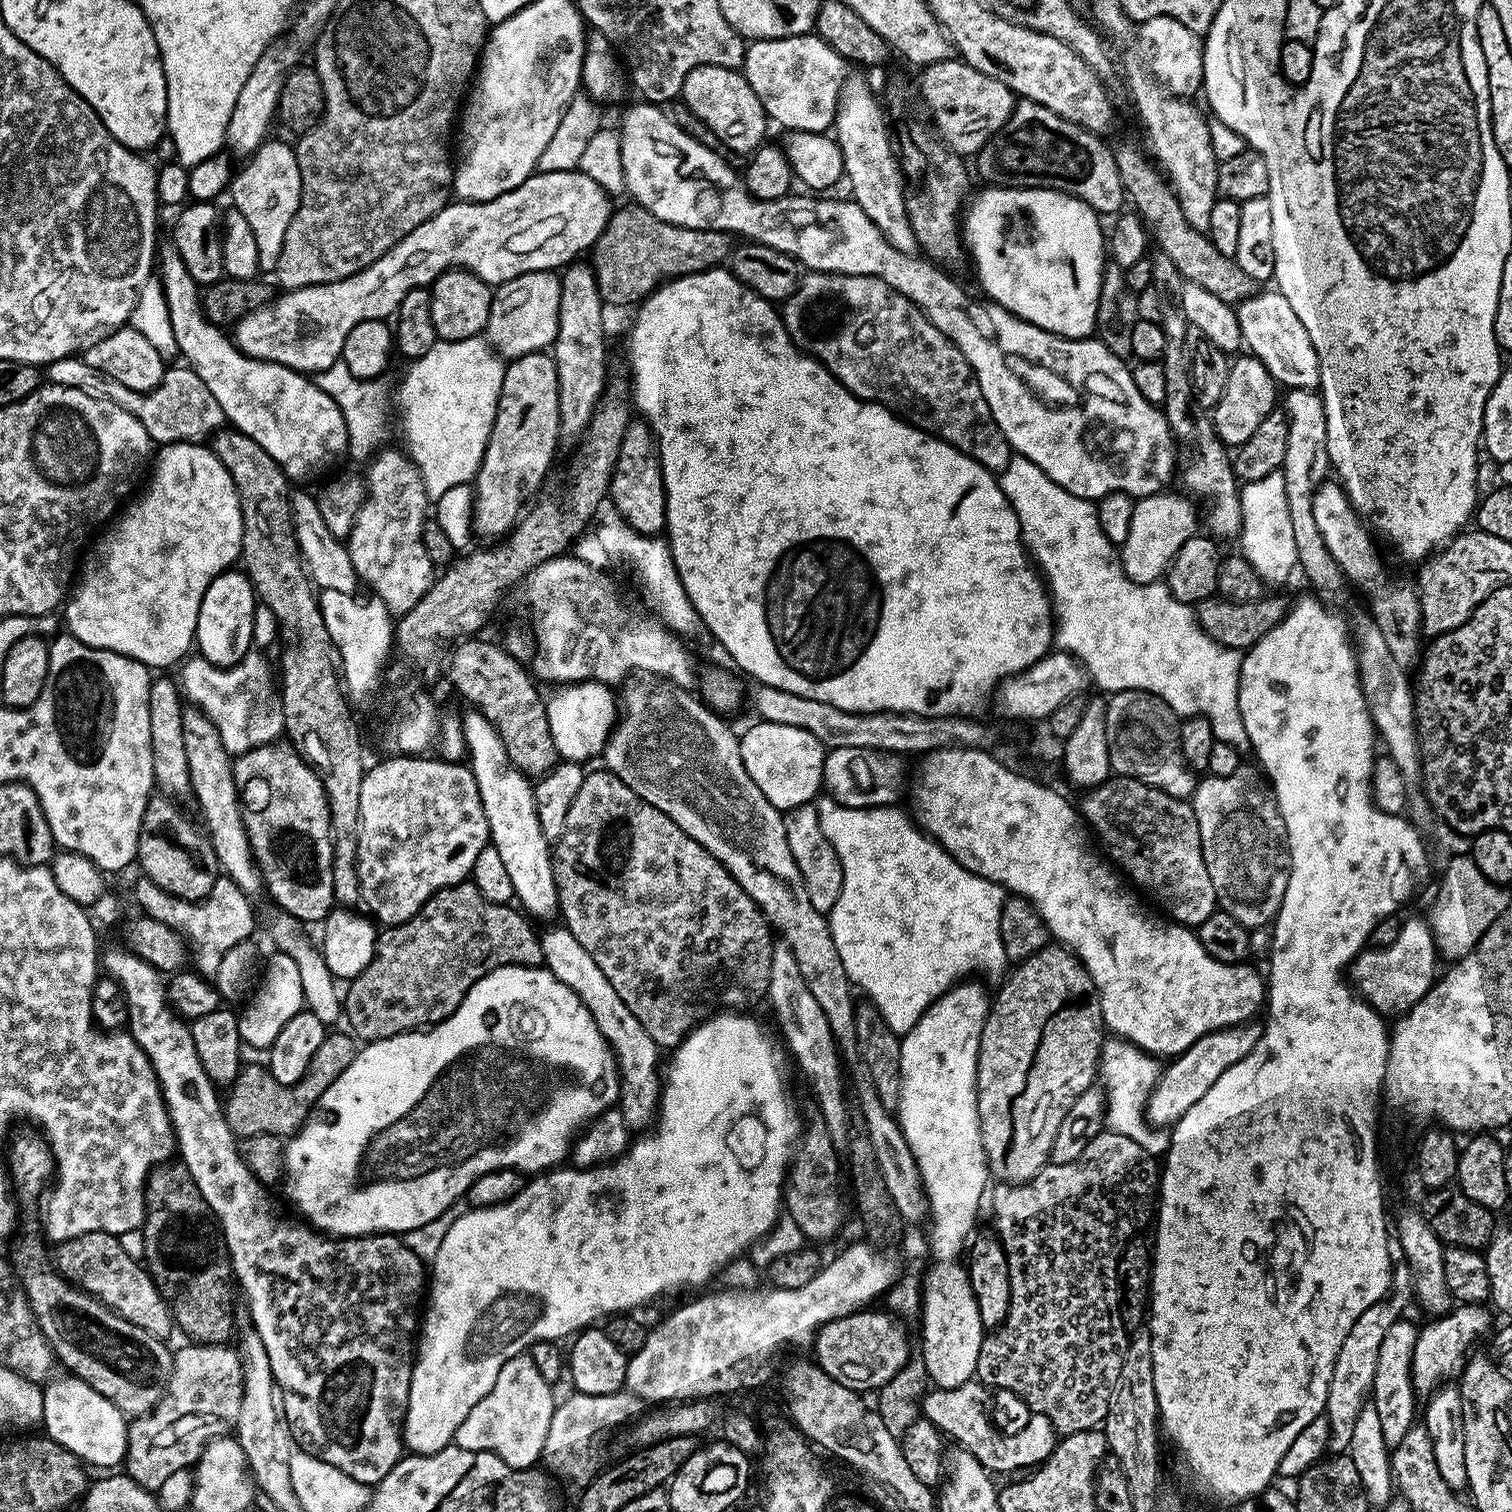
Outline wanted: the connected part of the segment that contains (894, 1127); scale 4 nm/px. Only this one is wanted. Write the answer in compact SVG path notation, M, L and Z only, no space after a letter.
M866 1076L860 1077L858 1082L858 1102L858 1110L863 1114L864 1125L878 1159L882 1178L885 1179L891 1198L894 1199L901 1221L907 1225L921 1225L922 1220L925 1221L928 1216L928 1202L920 1182L920 1171L917 1170L913 1155L910 1154L909 1144L900 1129L899 1121L878 1098L873 1084Z

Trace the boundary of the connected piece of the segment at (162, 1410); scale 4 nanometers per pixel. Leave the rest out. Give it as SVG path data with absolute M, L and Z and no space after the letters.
M188 1342L185 1348L172 1352L172 1369L168 1379L168 1389L152 1411L145 1416L135 1417L128 1425L128 1445L122 1465L123 1471L138 1486L149 1492L159 1493L166 1478L178 1474L183 1468L191 1469L199 1460L204 1447L211 1440L227 1436L235 1429L238 1414L242 1410L244 1394L244 1362L239 1351L222 1344L198 1344Z

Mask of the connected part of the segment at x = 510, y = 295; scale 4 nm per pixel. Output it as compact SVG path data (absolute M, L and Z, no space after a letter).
M555 271L524 273L497 287L492 294L486 339L505 361L551 349L558 334L560 276Z

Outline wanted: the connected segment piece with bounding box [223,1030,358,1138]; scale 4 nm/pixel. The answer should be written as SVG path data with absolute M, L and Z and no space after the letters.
M332 1030L325 1035L322 1046L318 1046L318 1054L314 1054L306 1074L296 1084L278 1082L278 1078L274 1078L274 1074L262 1065L241 1067L236 1080L227 1089L228 1100L226 1096L223 1101L224 1116L237 1137L272 1134L291 1138L309 1123L312 1107L315 1109L319 1105L322 1094L334 1086L342 1070L354 1062L358 1051L357 1041L347 1031L336 1031L340 1030Z

